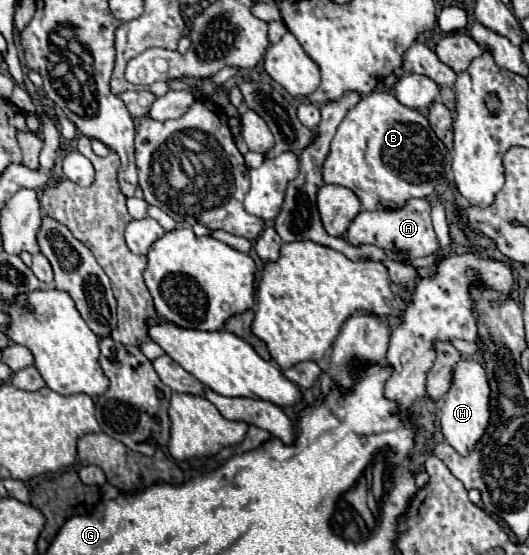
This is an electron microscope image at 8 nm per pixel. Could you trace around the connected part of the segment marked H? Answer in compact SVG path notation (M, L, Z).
M464 358L454 366L454 382L448 390L442 408L440 408L440 426L446 442L458 454L470 454L476 448L476 442L484 436L490 422L490 386L482 364L472 358Z

